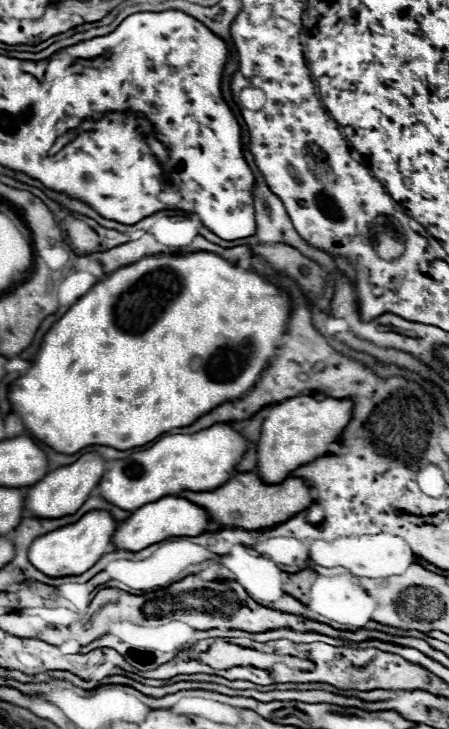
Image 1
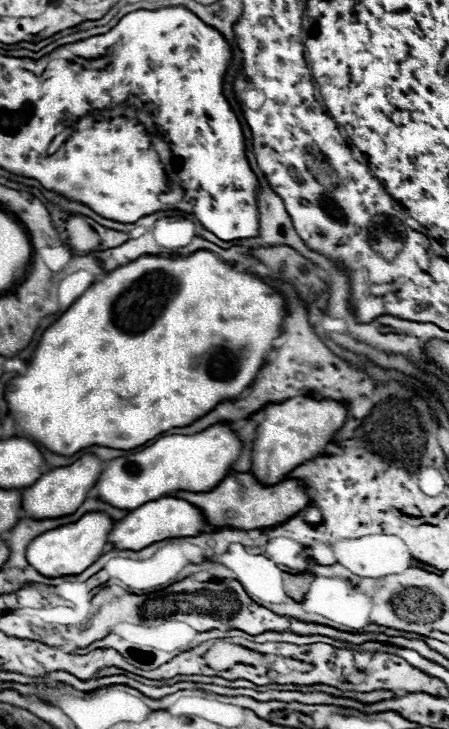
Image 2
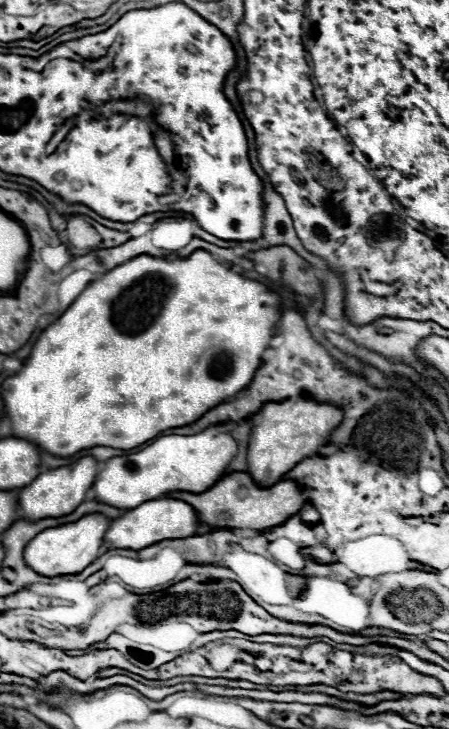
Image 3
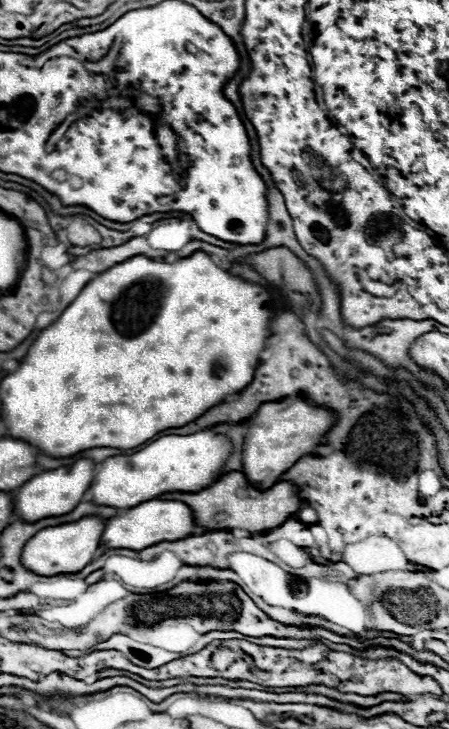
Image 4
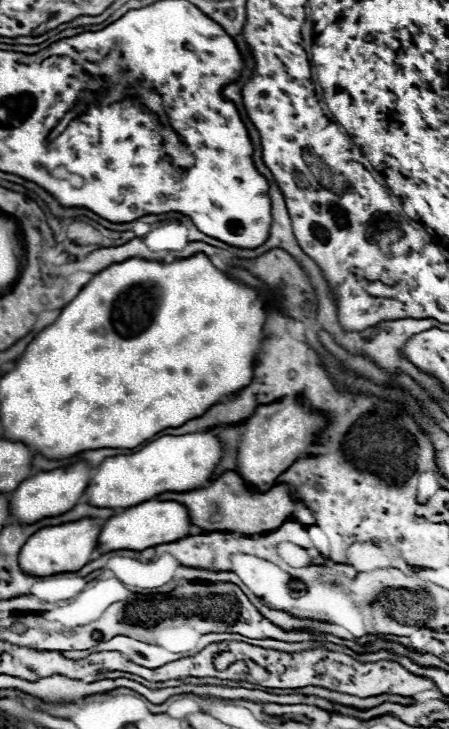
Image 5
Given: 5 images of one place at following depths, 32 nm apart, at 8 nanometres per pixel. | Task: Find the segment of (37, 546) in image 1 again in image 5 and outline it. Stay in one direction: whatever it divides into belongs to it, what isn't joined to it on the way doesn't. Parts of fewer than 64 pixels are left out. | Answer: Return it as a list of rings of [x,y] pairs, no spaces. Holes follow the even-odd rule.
[[[82,518],[76,522],[60,524],[60,526],[48,526],[38,530],[28,538],[28,542],[20,550],[20,568],[32,576],[52,576],[58,572],[78,572],[84,568],[84,564],[90,562],[92,552],[96,550],[98,536],[102,526],[96,524],[94,518]]]

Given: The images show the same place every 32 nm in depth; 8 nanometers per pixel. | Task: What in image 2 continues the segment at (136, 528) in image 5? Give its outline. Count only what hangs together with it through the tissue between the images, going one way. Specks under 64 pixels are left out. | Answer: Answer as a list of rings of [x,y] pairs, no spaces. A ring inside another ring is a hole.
[[[160,498],[148,504],[142,504],[140,508],[128,512],[126,518],[116,520],[114,528],[108,536],[108,542],[114,544],[114,548],[122,550],[142,550],[154,542],[166,540],[166,538],[182,538],[182,536],[198,536],[206,528],[206,518],[202,510],[198,510],[194,504],[180,500],[180,498]]]

